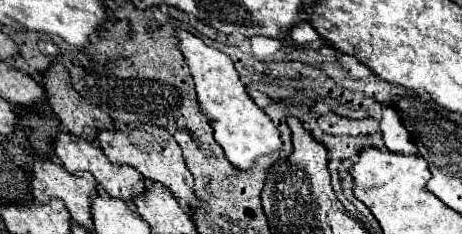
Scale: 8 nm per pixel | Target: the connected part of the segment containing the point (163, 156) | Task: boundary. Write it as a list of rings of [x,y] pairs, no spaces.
[[[132,123],[114,133],[100,131],[98,137],[100,137],[98,141],[100,141],[104,155],[112,163],[130,165],[130,167],[138,169],[148,181],[164,185],[178,201],[182,201],[184,205],[188,205],[192,209],[200,205],[200,199],[194,195],[194,177],[186,169],[186,163],[182,159],[182,149],[166,129],[154,127],[154,125],[144,125],[144,123]]]

